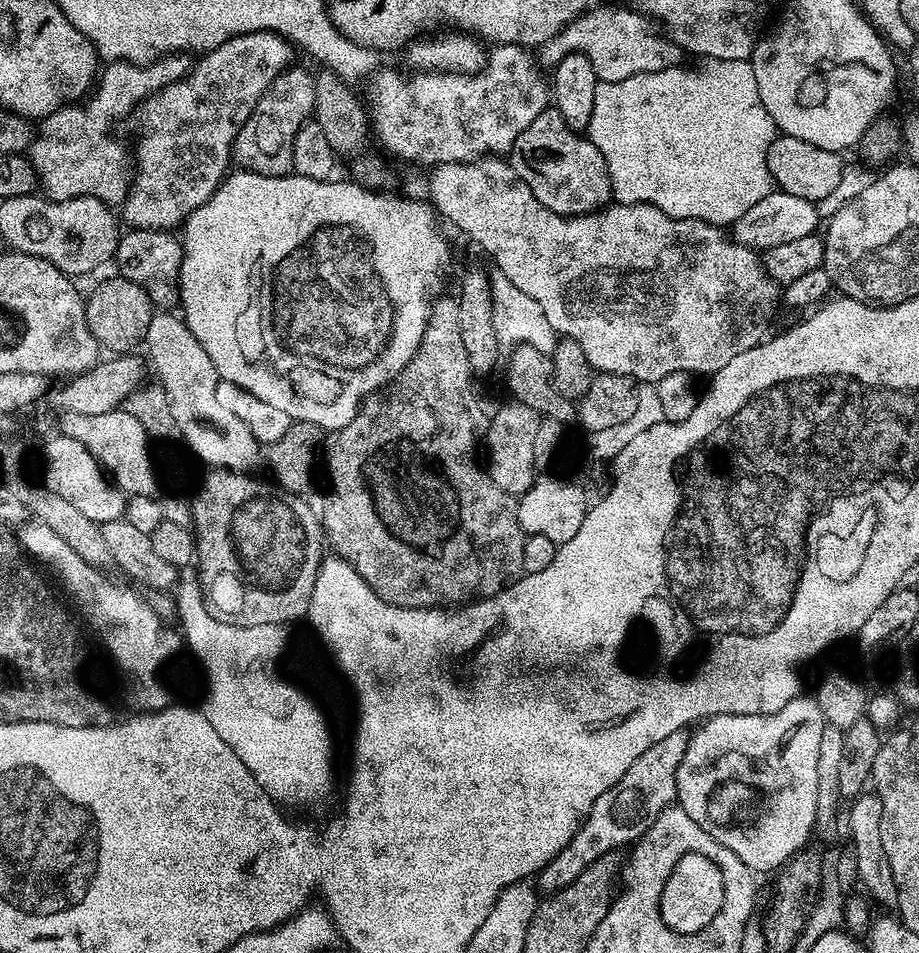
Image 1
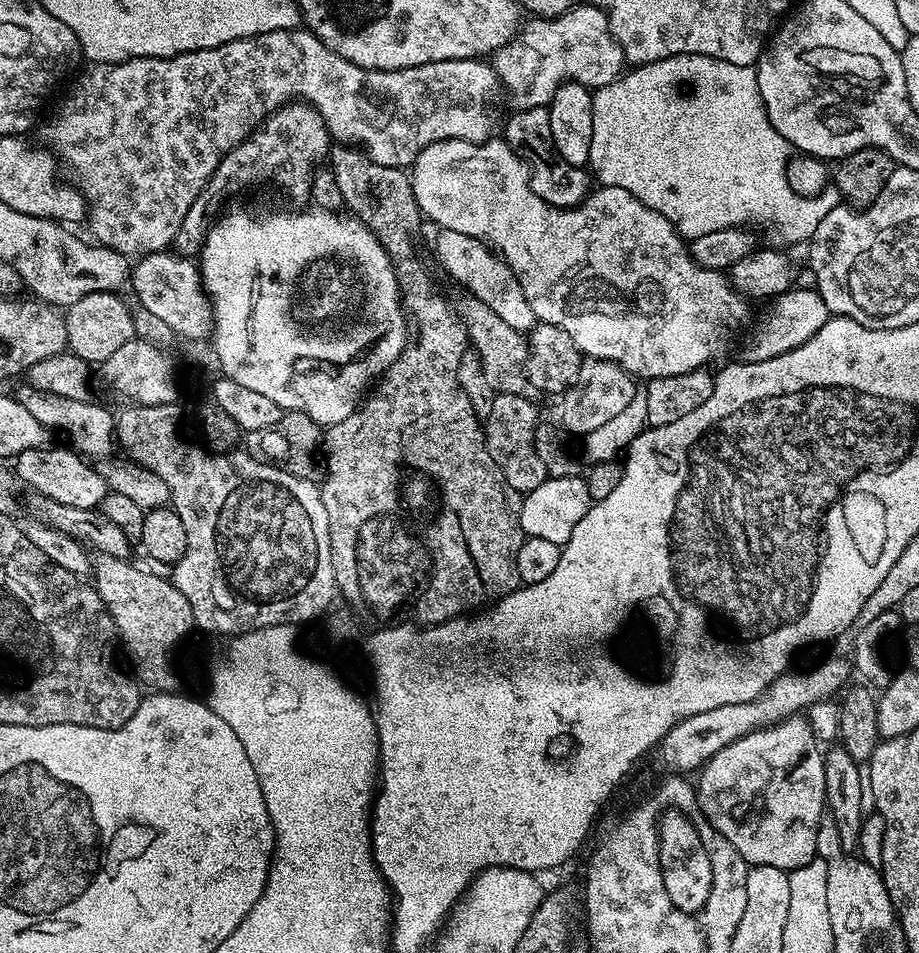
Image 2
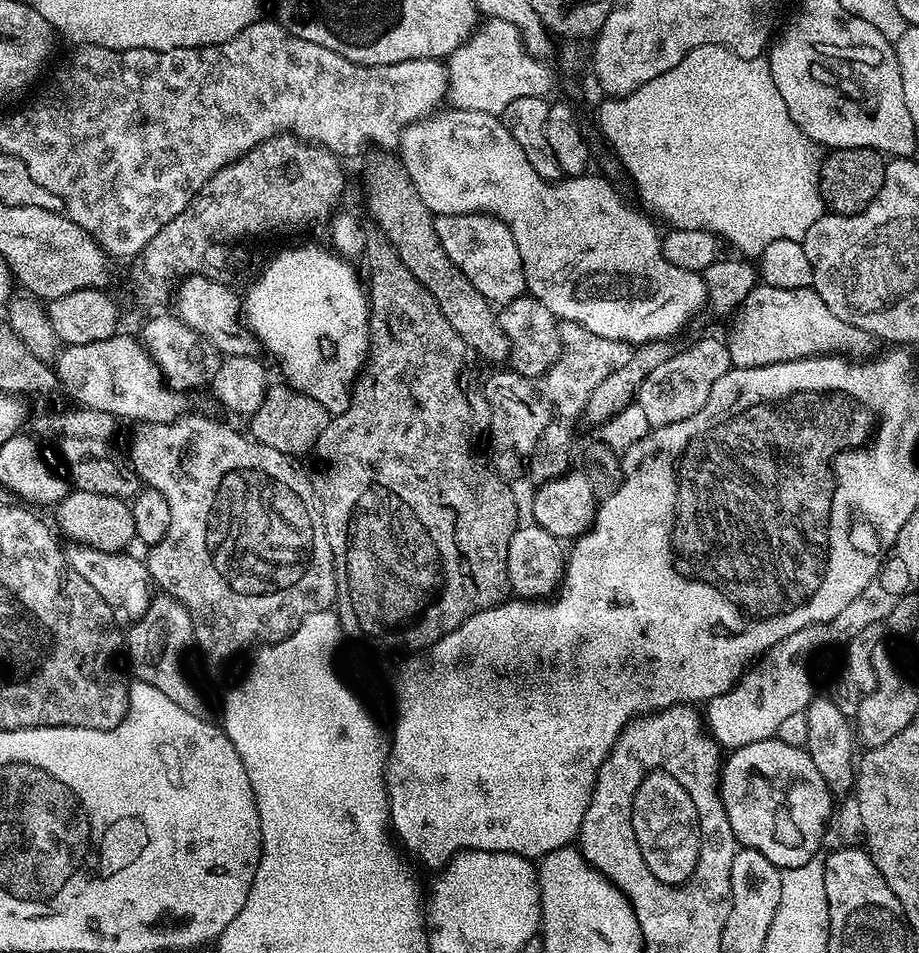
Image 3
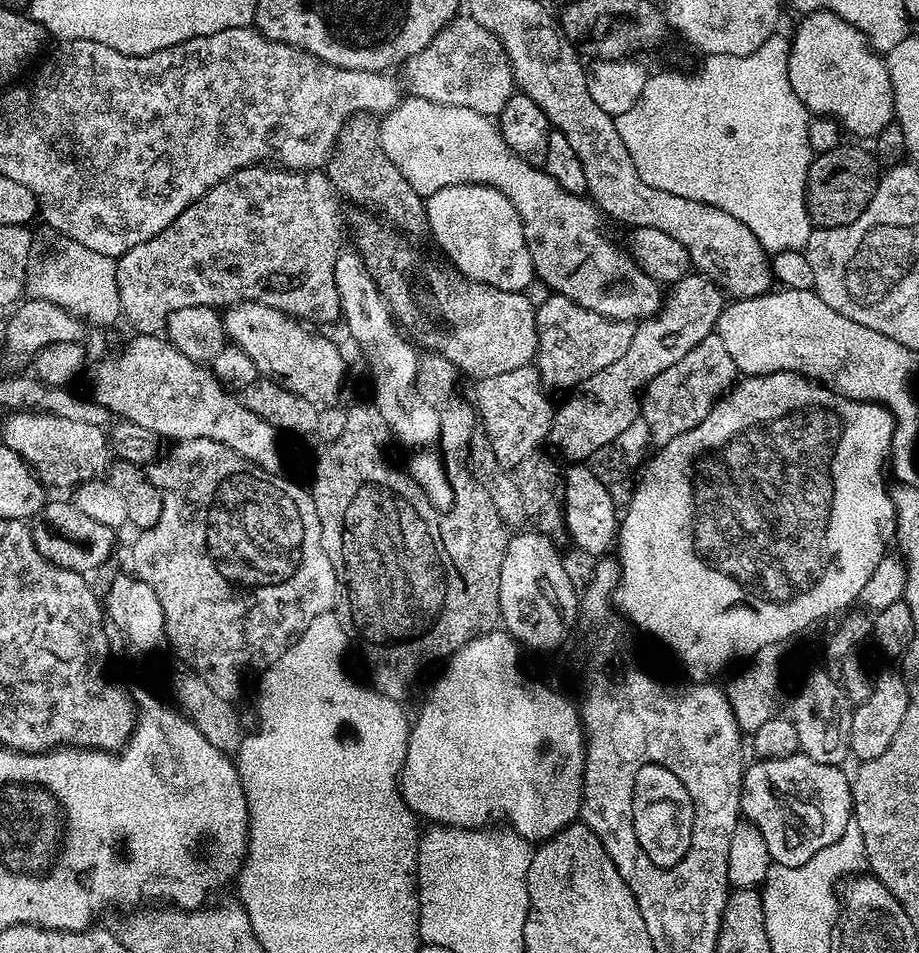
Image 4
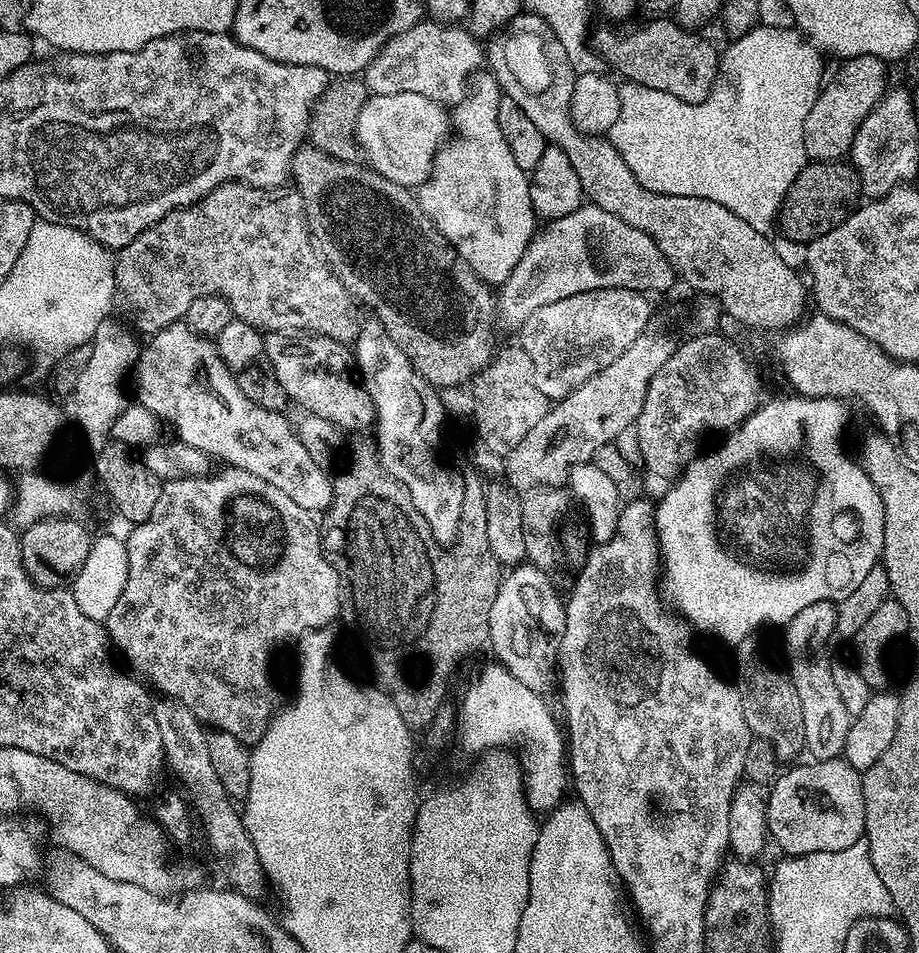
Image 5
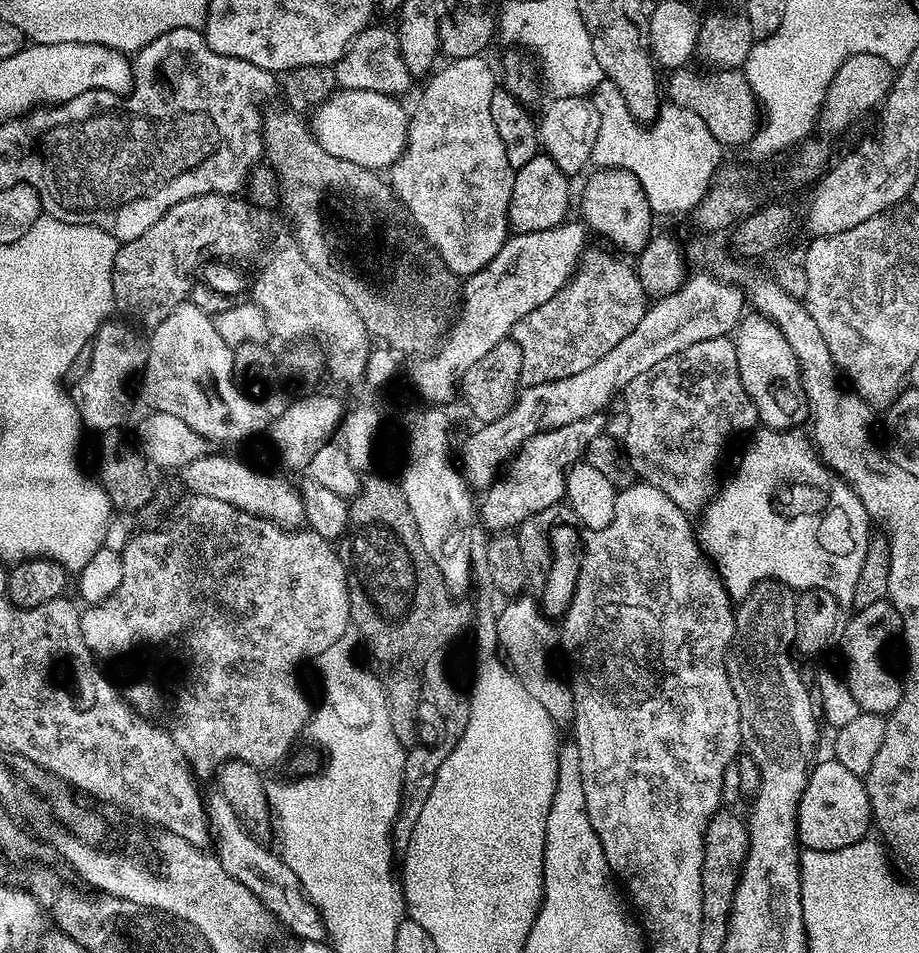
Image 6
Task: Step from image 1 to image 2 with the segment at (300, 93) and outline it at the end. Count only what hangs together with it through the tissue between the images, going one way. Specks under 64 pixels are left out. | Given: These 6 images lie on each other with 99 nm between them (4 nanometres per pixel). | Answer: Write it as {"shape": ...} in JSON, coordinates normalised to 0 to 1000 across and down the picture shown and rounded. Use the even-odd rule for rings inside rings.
{"shape":[[[314,107],[293,118],[273,143],[256,151],[226,188],[226,194],[215,204],[211,216],[202,225],[189,253],[196,267],[217,265],[229,236],[240,226],[244,210],[273,197],[306,197],[318,210],[335,210],[339,188],[347,168],[358,163],[359,144],[353,125],[338,109]]]}

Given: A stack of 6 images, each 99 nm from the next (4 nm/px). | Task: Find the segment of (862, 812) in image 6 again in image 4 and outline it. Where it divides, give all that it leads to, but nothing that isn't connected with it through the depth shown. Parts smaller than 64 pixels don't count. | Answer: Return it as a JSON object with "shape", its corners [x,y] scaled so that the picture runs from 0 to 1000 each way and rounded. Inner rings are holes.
{"shape":[[[867,791],[860,794],[851,794],[847,796],[829,797],[824,796],[822,800],[815,801],[810,807],[810,820],[807,821],[807,829],[805,830],[805,851],[808,859],[816,863],[828,873],[829,878],[834,881],[835,891],[840,898],[841,903],[851,909],[873,909],[877,905],[881,905],[881,900],[886,900],[886,896],[890,896],[890,892],[894,892],[899,888],[903,888],[903,884],[912,884],[912,879],[916,879],[916,873],[921,871],[921,867],[928,864],[929,845],[927,843],[927,820],[924,811],[918,811],[917,805],[911,804],[909,801],[902,800],[892,802],[886,795]]]}

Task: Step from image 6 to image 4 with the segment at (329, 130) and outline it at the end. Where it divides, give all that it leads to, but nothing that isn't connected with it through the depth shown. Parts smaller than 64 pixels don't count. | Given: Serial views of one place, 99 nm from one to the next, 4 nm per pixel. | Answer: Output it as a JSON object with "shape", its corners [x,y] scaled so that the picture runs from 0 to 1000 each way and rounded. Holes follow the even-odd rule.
{"shape":[[[445,100],[443,103],[436,104],[432,113],[427,114],[412,127],[413,148],[416,149],[416,157],[420,157],[420,164],[429,170],[429,174],[433,174],[433,178],[437,178],[437,187],[442,187],[442,191],[446,191],[446,195],[450,195],[450,199],[457,206],[462,208],[470,206],[477,199],[481,199],[491,193],[528,193],[534,197],[542,198],[546,204],[551,204],[551,208],[555,208],[555,212],[559,212],[559,220],[564,220],[564,229],[568,233],[568,241],[572,246],[572,258],[577,262],[577,271],[581,275],[581,283],[583,284],[582,293],[589,294],[597,303],[597,307],[606,311],[615,311],[624,315],[629,321],[633,321],[638,325],[646,325],[646,329],[655,329],[665,336],[682,336],[684,338],[700,338],[714,331],[720,322],[720,302],[715,298],[712,292],[707,292],[699,284],[692,274],[678,259],[675,260],[657,244],[658,228],[652,218],[644,213],[639,205],[627,205],[615,199],[602,187],[598,182],[594,180],[591,175],[582,172],[575,172],[568,166],[564,166],[564,162],[559,162],[559,157],[555,157],[555,153],[546,145],[541,127],[533,122],[520,120],[520,115],[511,115],[507,111],[485,111],[484,109],[473,109],[458,101]]]}

